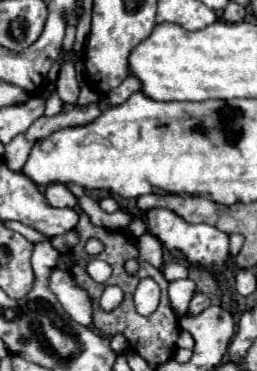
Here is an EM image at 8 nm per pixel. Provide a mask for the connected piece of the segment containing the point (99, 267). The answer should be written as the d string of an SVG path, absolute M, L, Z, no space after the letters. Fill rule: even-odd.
M93 258L89 264L87 264L87 272L89 272L89 276L95 280L95 282L99 282L99 284L105 284L107 280L109 280L109 276L111 276L111 268L109 268L109 264L105 264L103 260L99 260L99 258Z

